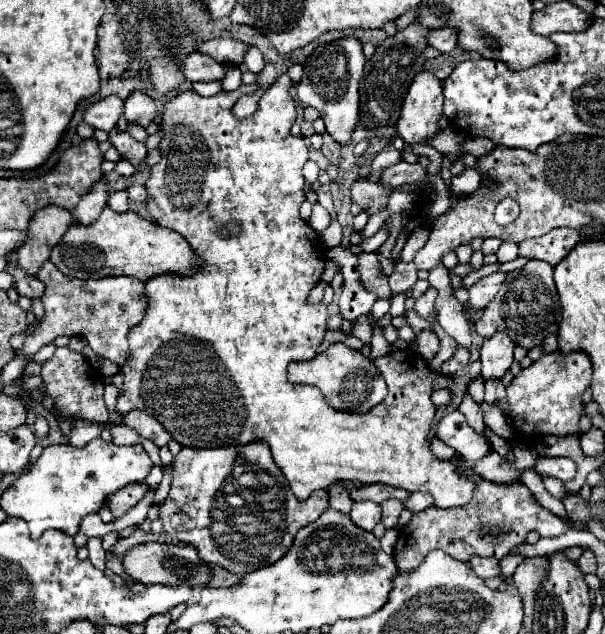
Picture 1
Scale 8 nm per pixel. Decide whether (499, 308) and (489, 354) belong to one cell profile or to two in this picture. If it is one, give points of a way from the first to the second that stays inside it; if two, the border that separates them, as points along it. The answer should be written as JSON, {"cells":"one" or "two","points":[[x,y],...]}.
{"cells":"two","points":[[482,339],[491,337],[497,334],[498,331],[503,331],[514,341],[515,345]]}

